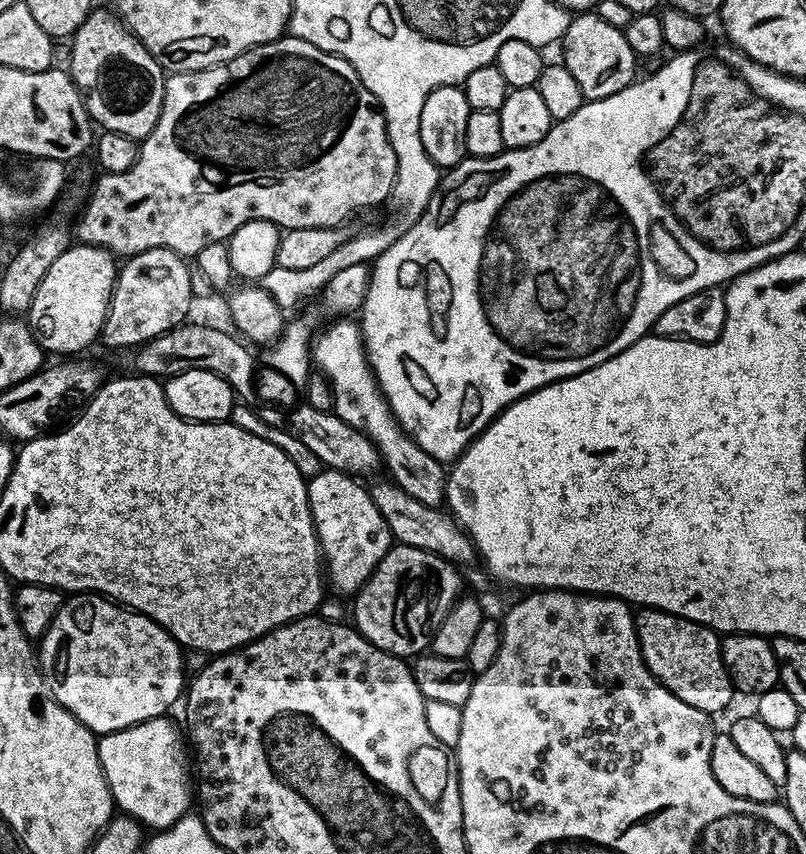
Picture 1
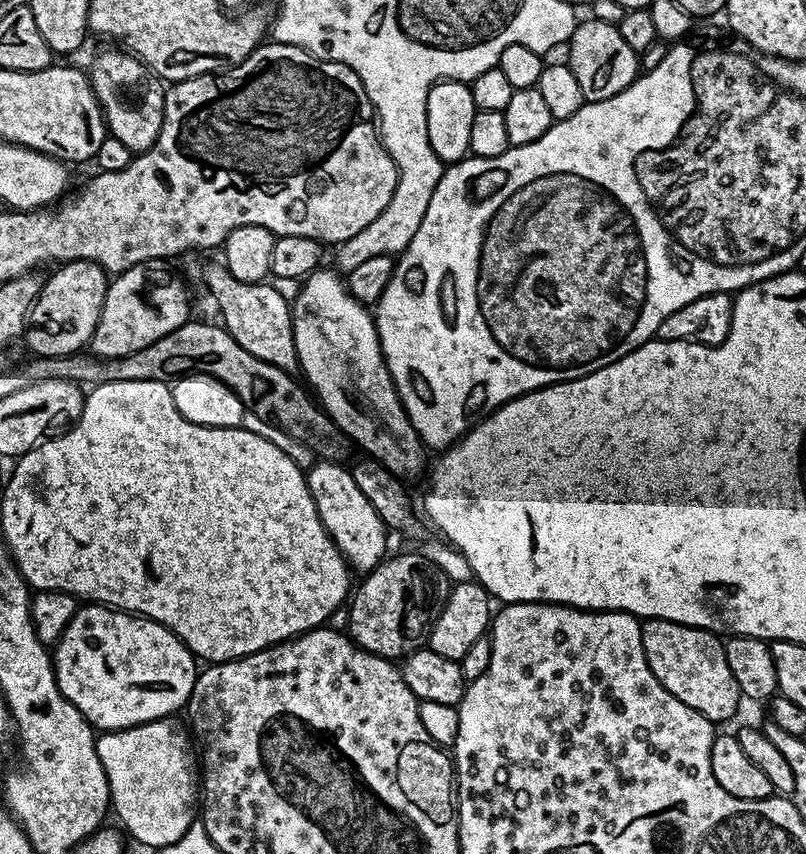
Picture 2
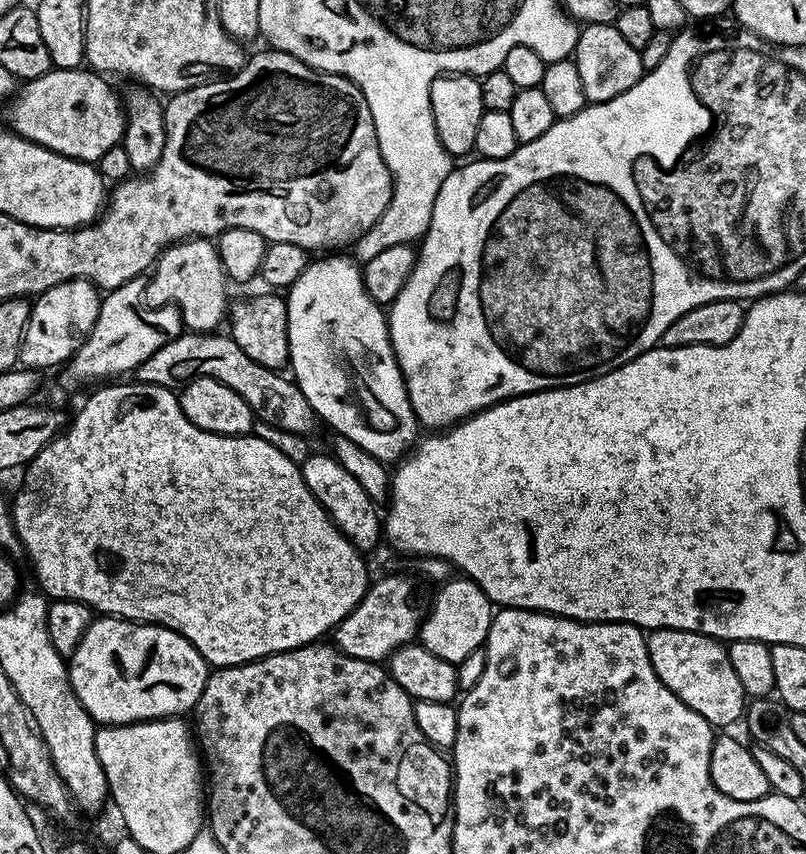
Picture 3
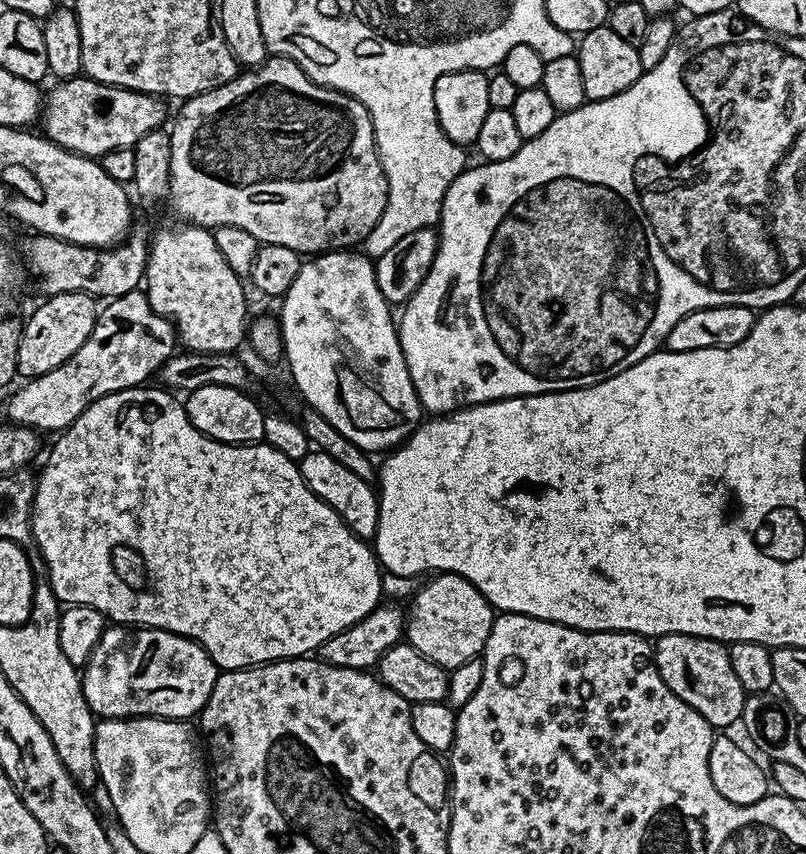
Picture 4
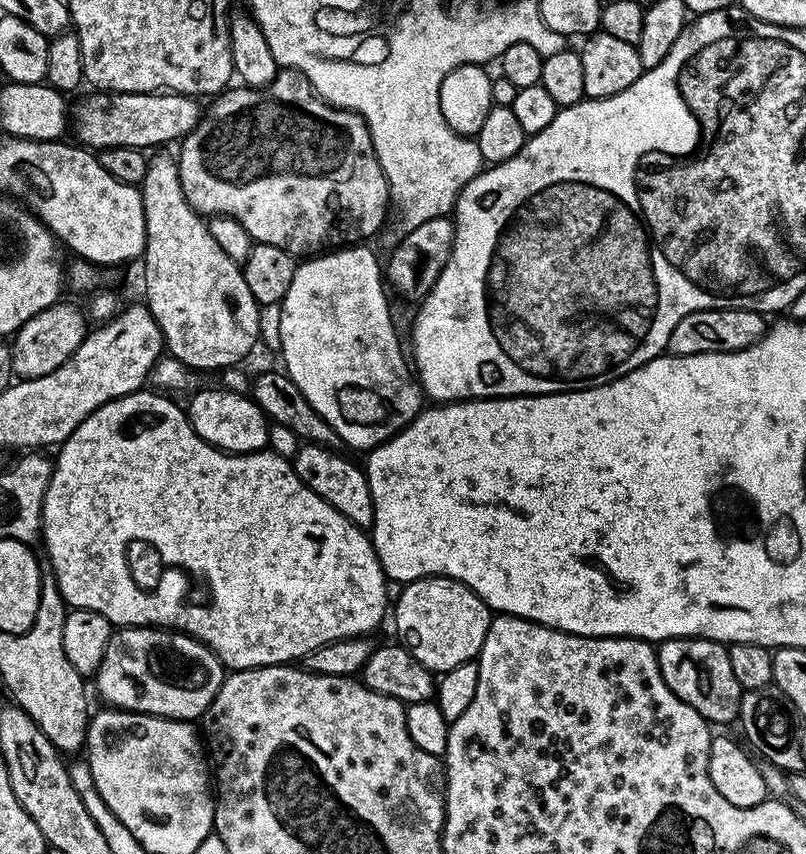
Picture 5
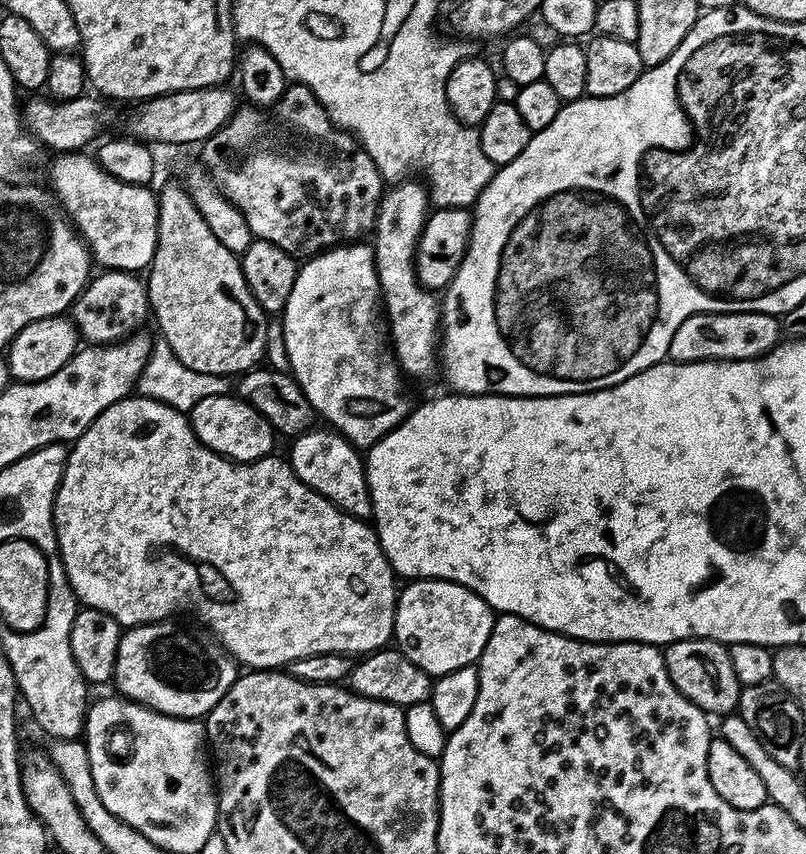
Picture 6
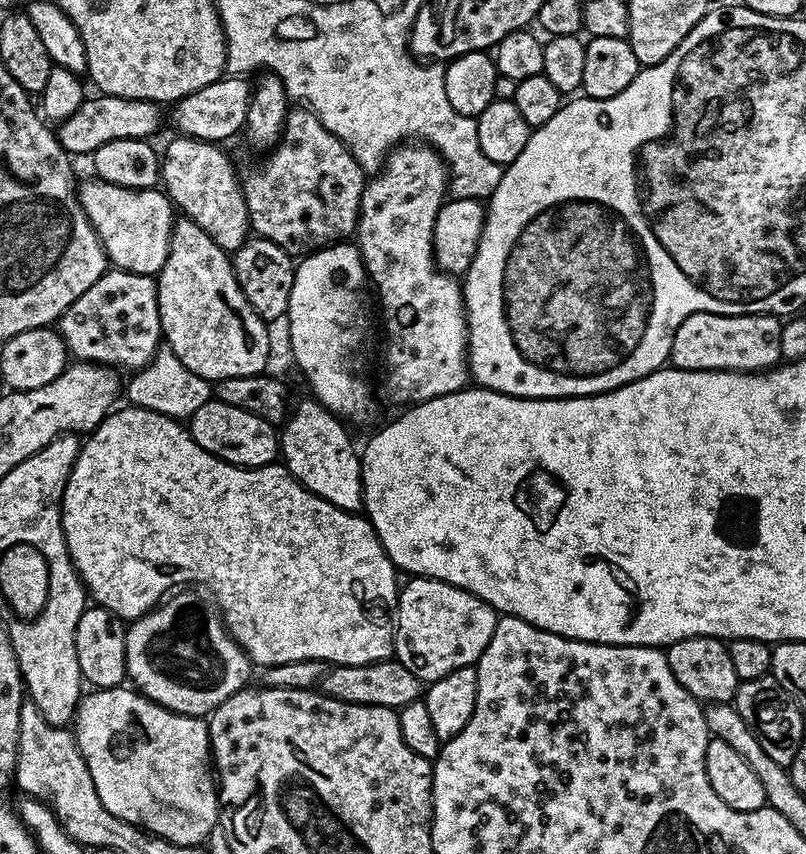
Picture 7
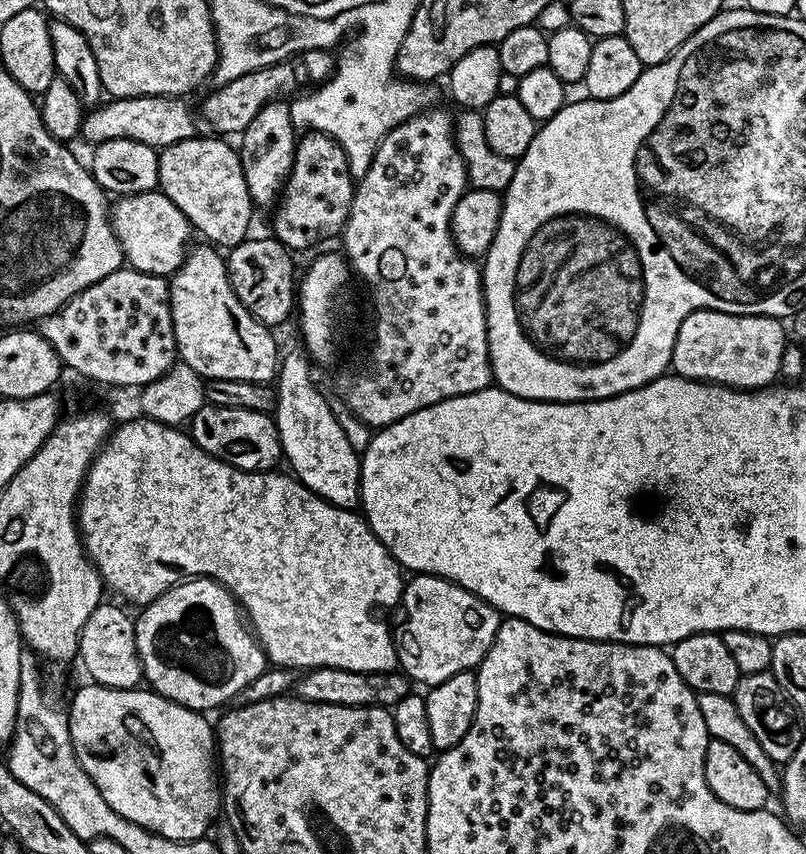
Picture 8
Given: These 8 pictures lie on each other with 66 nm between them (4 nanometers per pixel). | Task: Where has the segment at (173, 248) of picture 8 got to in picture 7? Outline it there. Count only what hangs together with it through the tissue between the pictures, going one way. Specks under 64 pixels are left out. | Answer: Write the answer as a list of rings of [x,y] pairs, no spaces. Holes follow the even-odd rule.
[[[99,178],[91,179],[79,183],[77,195],[109,261],[121,271],[157,275],[169,256],[169,240],[176,221],[167,193],[158,188],[120,187]]]

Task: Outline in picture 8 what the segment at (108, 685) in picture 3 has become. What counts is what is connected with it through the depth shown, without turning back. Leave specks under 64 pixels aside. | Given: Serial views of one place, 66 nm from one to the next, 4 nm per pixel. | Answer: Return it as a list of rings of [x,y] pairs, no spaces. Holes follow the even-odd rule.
[[[188,578],[172,585],[157,600],[143,605],[144,612],[135,617],[136,649],[140,655],[140,670],[147,687],[167,700],[178,702],[196,712],[207,713],[208,708],[227,705],[240,695],[242,686],[254,682],[266,667],[264,649],[236,603],[236,597],[216,580]]]

